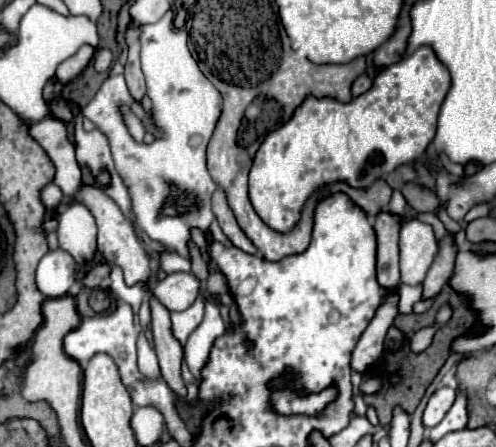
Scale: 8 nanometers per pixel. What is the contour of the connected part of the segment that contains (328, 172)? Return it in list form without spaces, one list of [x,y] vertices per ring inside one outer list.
[[[423,45],[413,55],[407,55],[399,63],[379,71],[373,87],[349,103],[341,103],[331,97],[307,97],[305,103],[295,111],[291,121],[265,137],[253,159],[249,173],[249,199],[253,203],[253,209],[271,229],[285,233],[295,227],[303,203],[321,185],[343,179],[351,187],[367,189],[375,179],[389,175],[395,167],[417,161],[435,137],[437,115],[449,87],[451,77],[447,67],[437,59],[431,47]]]

